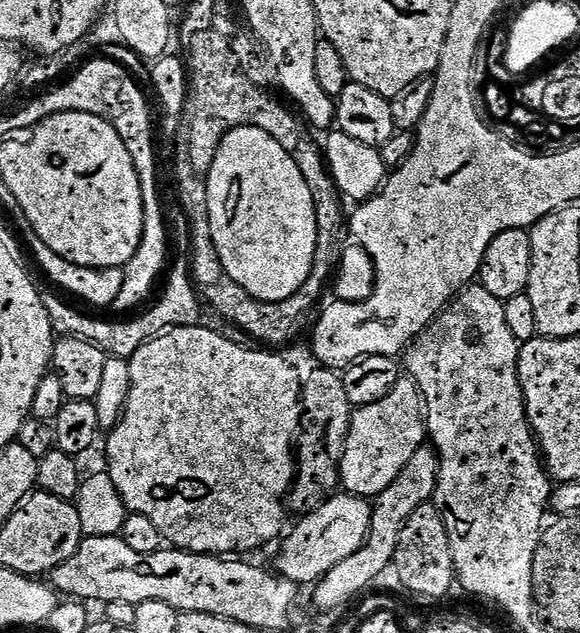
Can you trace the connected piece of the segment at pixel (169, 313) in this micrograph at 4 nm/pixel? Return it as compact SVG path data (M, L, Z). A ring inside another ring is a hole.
M187 265L176 266L172 271L170 270L167 271L168 283L165 284L160 299L145 314L140 314L137 318L125 317L125 322L111 322L108 318L91 318L90 315L83 314L82 311L75 310L72 306L67 306L63 302L65 299L59 293L56 293L57 295L45 293L43 295L44 307L52 321L53 331L60 336L86 340L98 347L108 358L129 359L134 356L134 352L138 352L138 348L142 348L142 344L146 344L159 334L164 334L174 328L197 325L201 321L200 302L202 306L202 298L201 295L200 298L196 295L198 290L194 285L189 267Z

